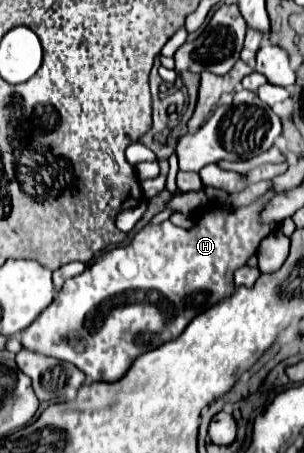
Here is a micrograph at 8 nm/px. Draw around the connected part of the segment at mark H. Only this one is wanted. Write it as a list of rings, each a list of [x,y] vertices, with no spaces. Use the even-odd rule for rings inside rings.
[[[267,193],[261,201],[235,211],[209,207],[197,217],[191,231],[175,227],[171,221],[147,225],[129,245],[99,255],[81,275],[67,279],[47,311],[43,311],[31,327],[21,331],[23,349],[73,363],[87,375],[89,381],[121,379],[135,357],[179,337],[193,317],[233,293],[233,271],[243,267],[257,251],[261,239],[275,229],[259,223],[259,211],[267,201],[271,201],[271,197],[273,193]]]

